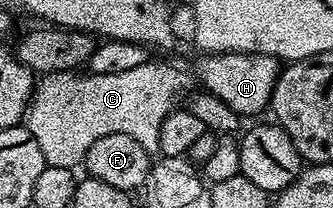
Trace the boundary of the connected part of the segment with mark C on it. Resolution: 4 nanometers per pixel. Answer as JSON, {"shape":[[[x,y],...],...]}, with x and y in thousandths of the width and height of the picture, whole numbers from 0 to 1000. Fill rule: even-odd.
{"shape":[[[468,284],[402,322],[402,341],[342,341],[330,361],[261,341],[147,351],[123,365],[105,413],[78,548],[78,615],[102,668],[114,668],[135,793],[162,803],[225,817],[249,779],[258,726],[270,726],[273,697],[306,668],[306,649],[390,649],[390,668],[414,668],[432,721],[462,745],[480,721],[474,649],[483,644],[486,577],[520,534],[532,481],[571,447],[586,409],[586,375],[568,346],[562,356]]]}

